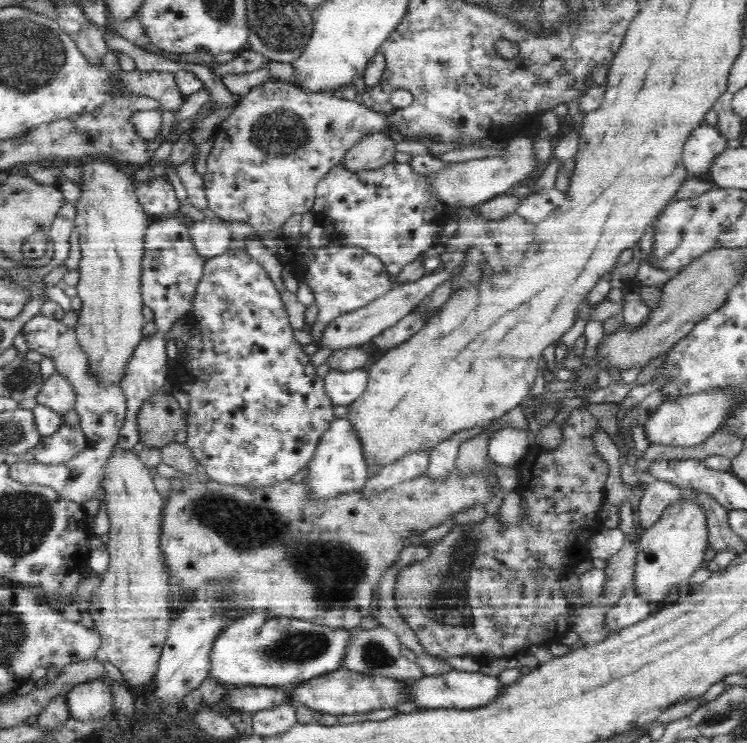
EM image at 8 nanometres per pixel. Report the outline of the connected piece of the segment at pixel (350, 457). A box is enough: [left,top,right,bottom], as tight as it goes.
[302,418,370,508]

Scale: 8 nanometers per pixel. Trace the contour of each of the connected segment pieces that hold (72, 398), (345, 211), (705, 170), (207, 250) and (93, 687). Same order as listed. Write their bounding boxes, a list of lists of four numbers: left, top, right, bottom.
[[36,369,79,414],[311,161,448,284],[683,125,728,179],[186,221,230,259],[67,682,112,719]]

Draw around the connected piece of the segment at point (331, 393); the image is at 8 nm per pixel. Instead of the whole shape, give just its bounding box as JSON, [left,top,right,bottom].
[323,370,367,407]

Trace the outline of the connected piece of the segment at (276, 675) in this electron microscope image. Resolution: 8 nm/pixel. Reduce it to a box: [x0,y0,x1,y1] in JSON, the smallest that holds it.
[210,611,354,688]

